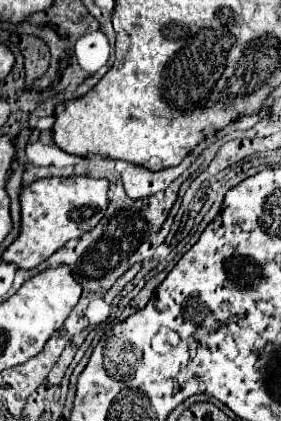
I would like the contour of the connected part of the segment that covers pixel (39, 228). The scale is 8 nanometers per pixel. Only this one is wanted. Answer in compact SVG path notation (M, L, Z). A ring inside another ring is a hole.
M85 175L73 177L51 177L35 181L21 191L21 235L3 253L5 263L13 263L19 269L33 269L49 259L67 241L79 239L91 231L103 217L109 205L109 181L93 179Z

